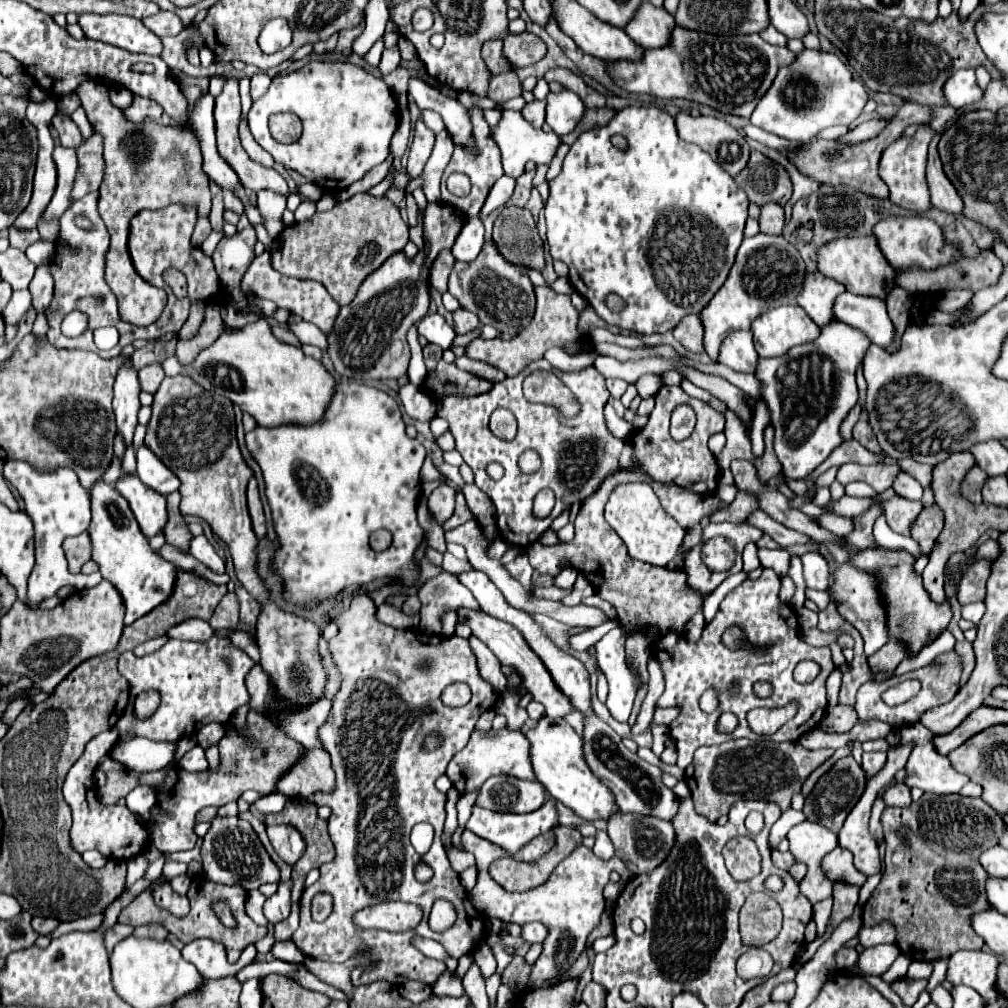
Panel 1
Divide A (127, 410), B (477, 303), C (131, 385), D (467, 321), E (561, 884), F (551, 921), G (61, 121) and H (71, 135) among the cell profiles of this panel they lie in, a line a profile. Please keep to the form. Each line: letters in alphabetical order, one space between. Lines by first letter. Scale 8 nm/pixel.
A C
B
D
E F
G H

